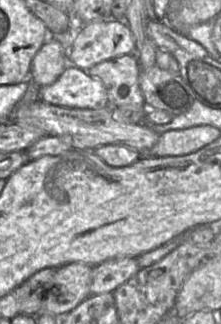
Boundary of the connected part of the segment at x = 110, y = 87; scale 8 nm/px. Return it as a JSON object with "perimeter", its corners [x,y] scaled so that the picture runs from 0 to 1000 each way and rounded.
{"perimeter":[[[611,167],[452,191],[385,219],[466,253],[502,330],[652,324],[652,296],[629,269],[638,207]]]}

